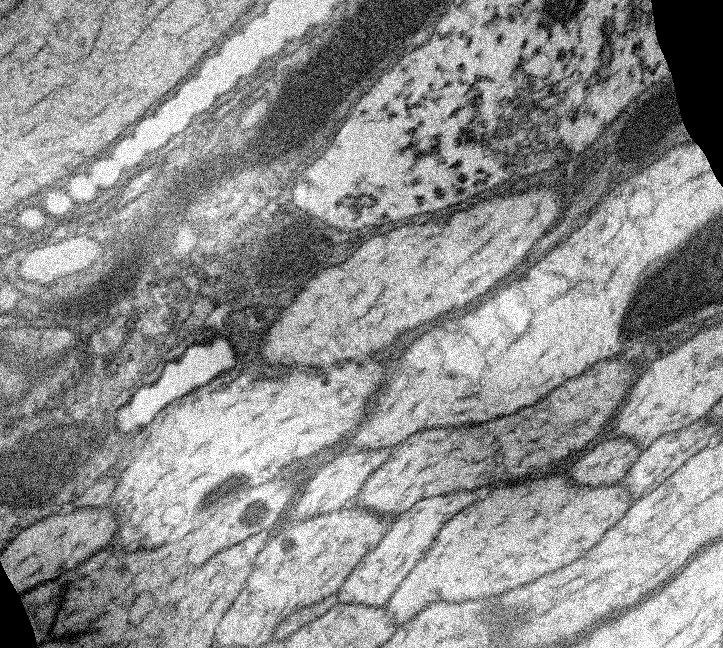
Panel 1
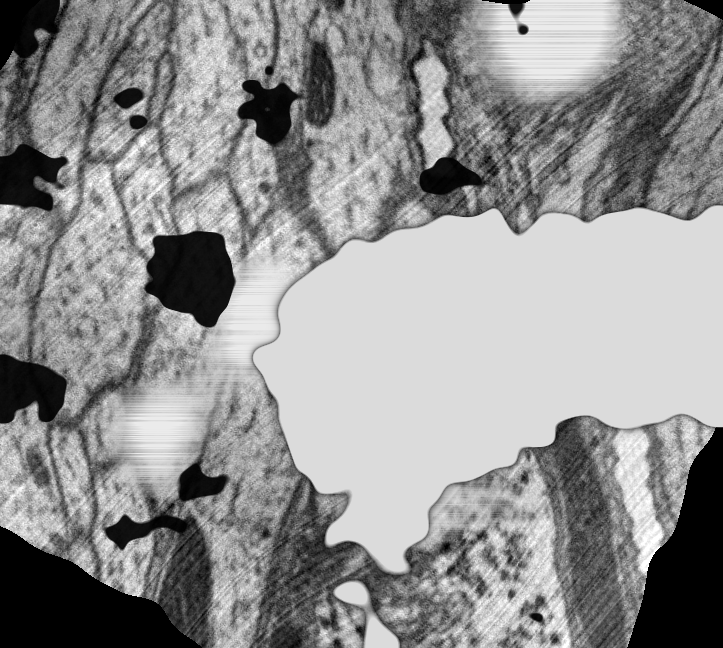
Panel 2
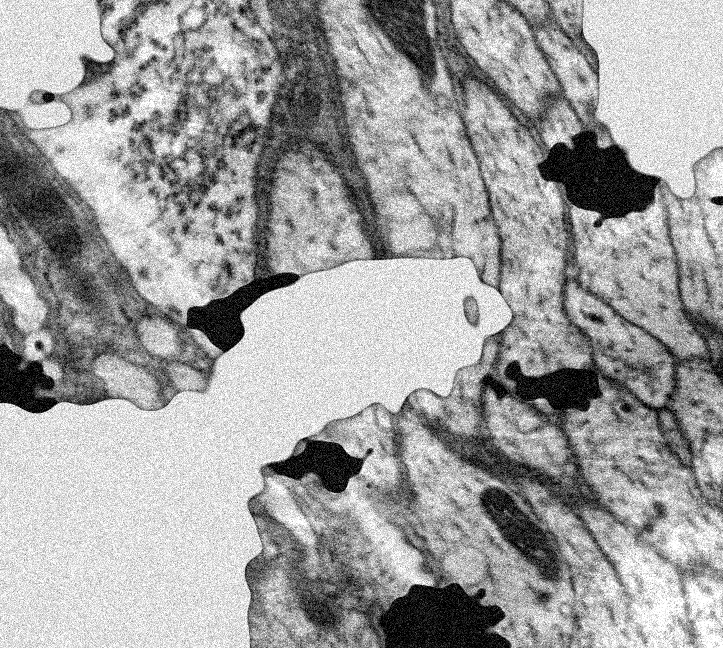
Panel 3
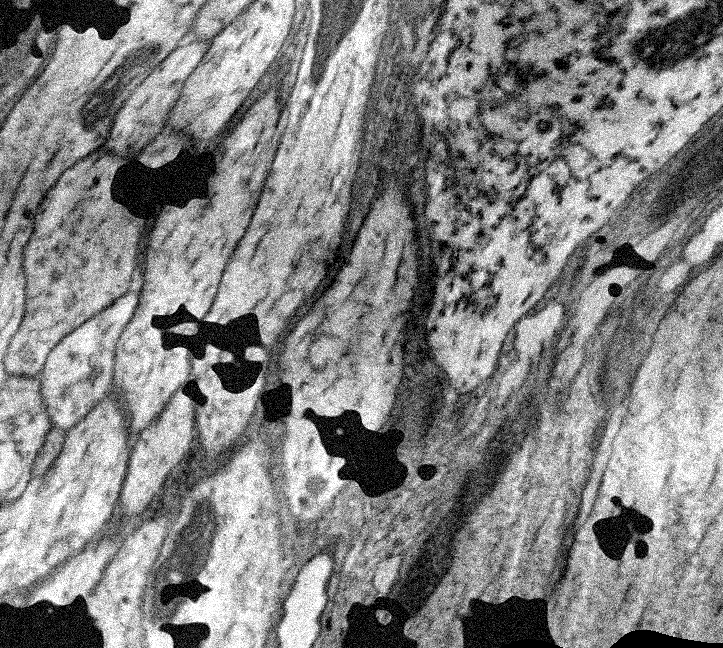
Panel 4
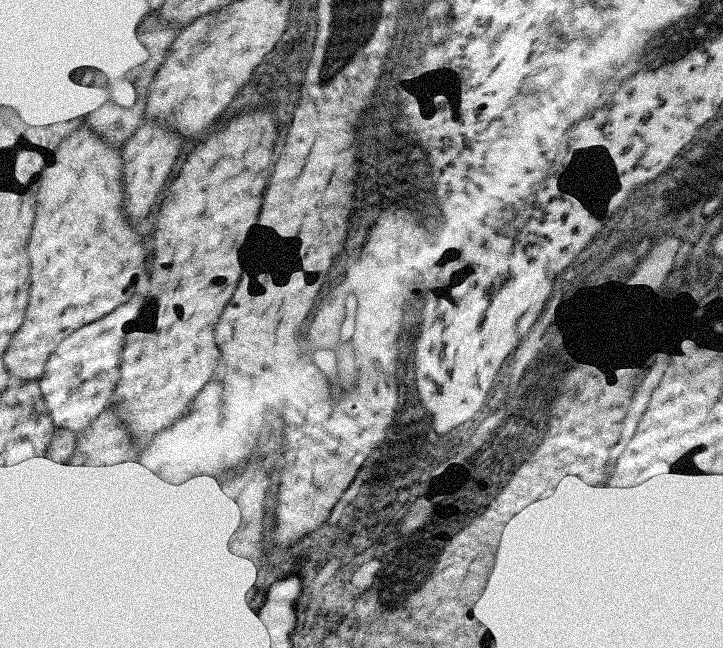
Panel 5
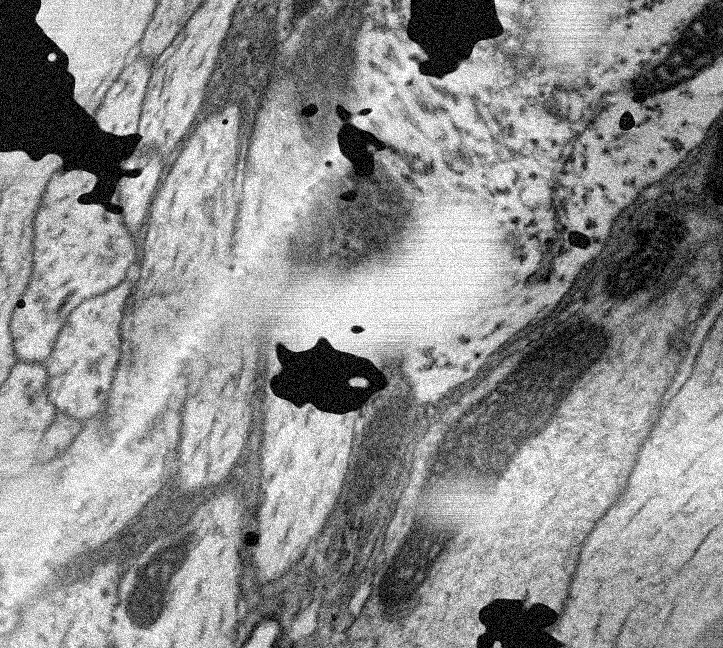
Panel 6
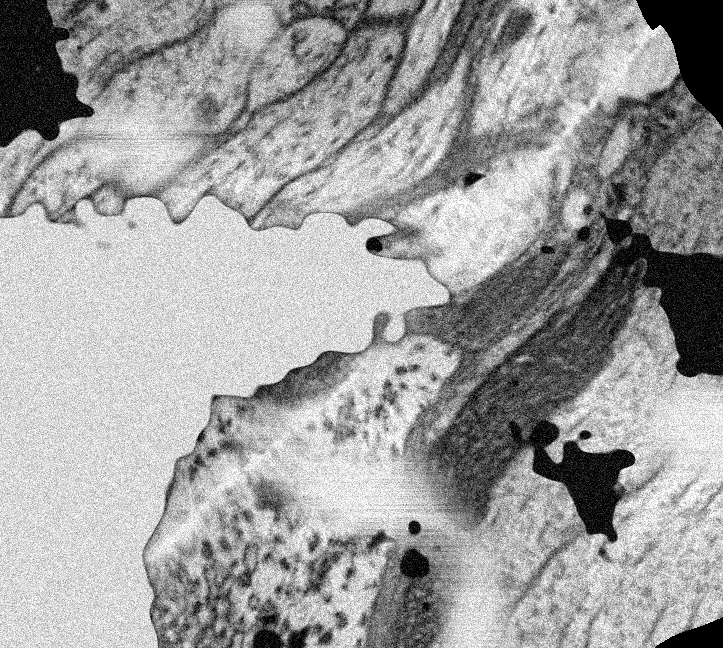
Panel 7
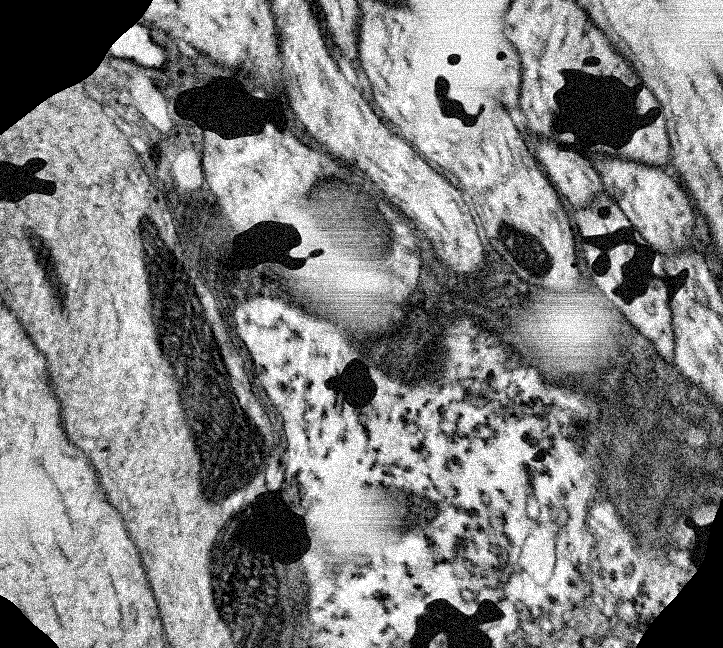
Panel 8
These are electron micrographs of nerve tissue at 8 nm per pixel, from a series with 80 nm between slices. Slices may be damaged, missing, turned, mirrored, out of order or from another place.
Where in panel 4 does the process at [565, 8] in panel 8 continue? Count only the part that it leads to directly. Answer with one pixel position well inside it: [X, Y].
[84, 248]

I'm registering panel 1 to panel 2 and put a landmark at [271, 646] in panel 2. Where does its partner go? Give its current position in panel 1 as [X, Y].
[649, 151]

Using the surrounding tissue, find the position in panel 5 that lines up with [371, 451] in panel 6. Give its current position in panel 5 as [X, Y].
[381, 472]

